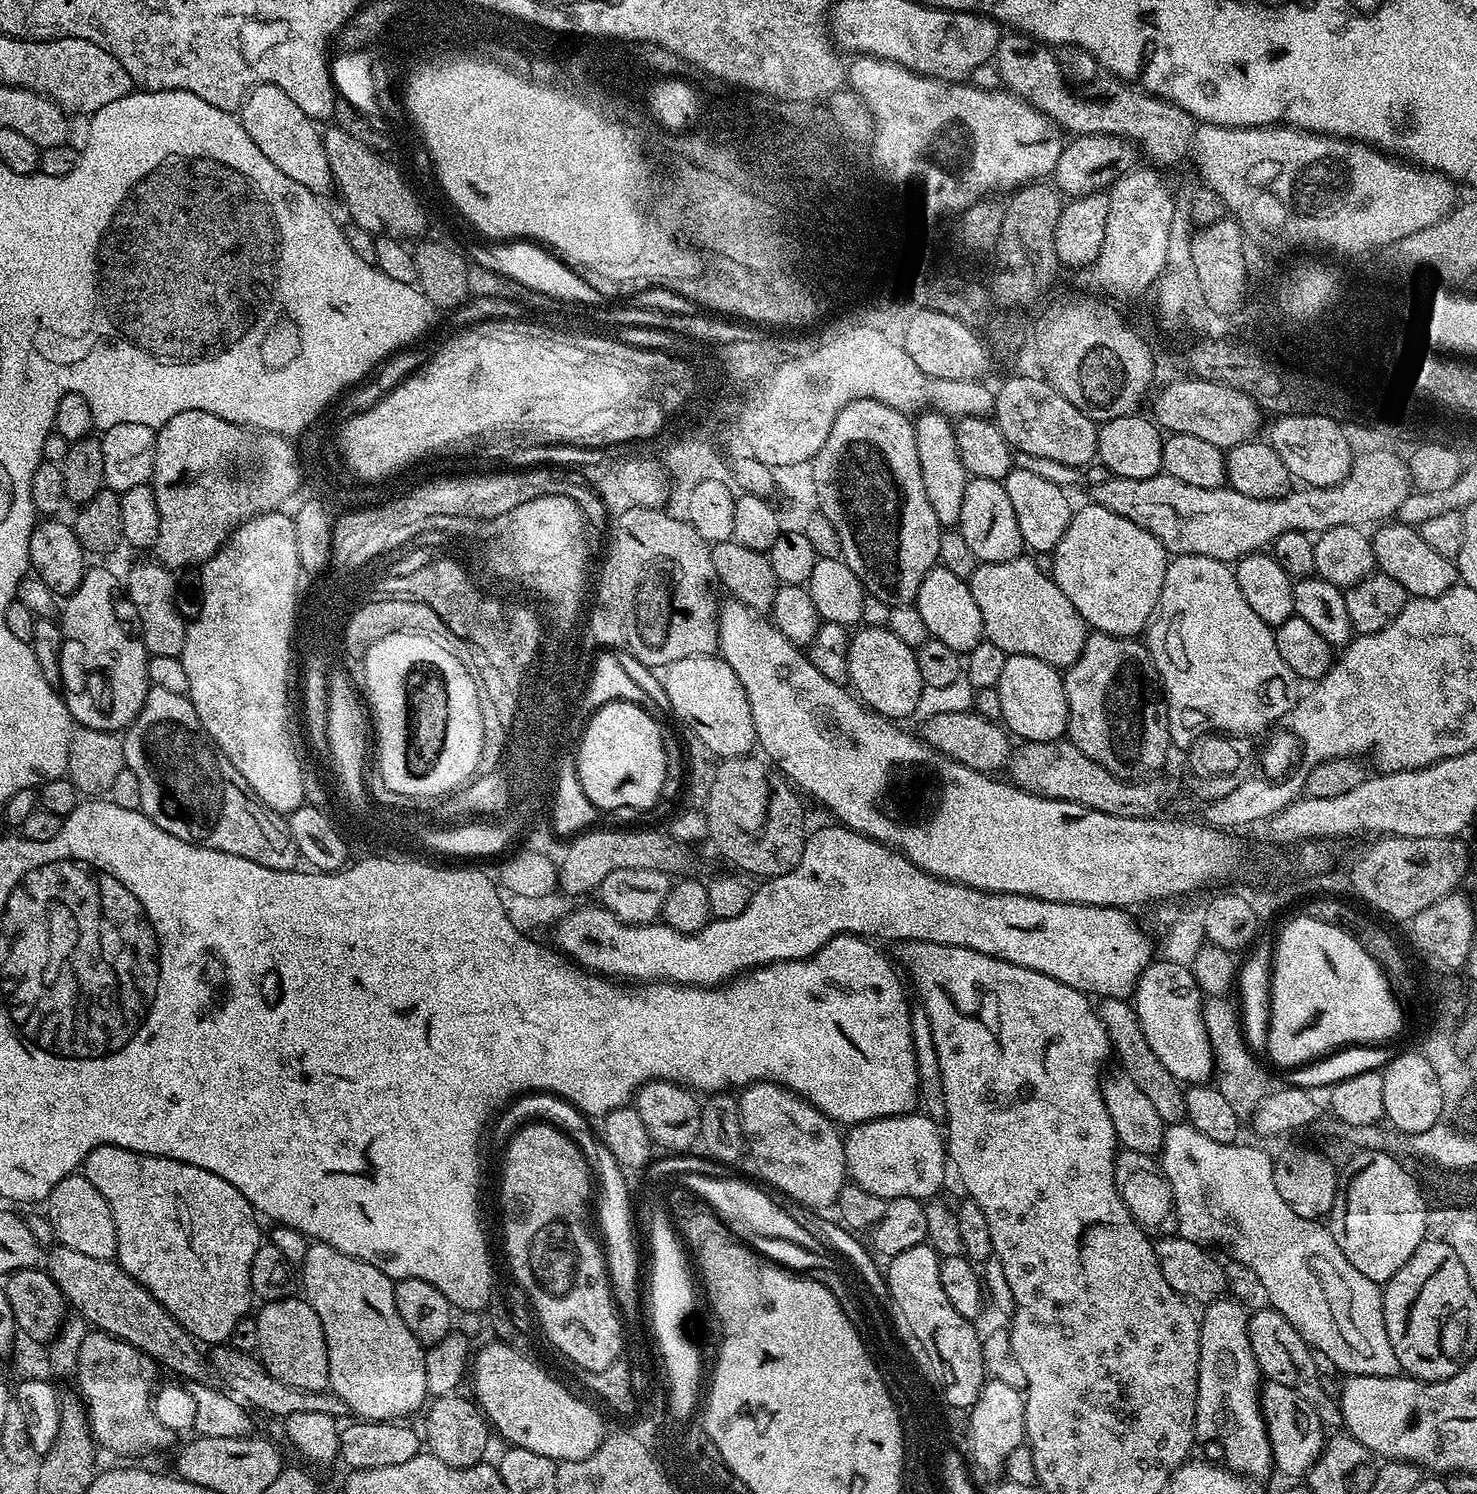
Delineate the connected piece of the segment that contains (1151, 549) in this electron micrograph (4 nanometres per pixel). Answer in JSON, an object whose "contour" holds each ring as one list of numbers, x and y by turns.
{"contour":[[1085,504,1085,508,1073,511,1066,534,1052,552,1051,577,1074,602,1074,610,1082,614,1089,629,1139,637,1156,615,1170,554,1150,530,1142,530,1130,518,1122,518,1101,504]]}

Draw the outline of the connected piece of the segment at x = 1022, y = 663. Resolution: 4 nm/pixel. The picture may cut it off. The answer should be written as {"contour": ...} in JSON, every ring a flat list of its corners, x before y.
{"contour":[[1008,656,995,690,1002,702,1000,720,1013,737,1021,736,1019,739,1024,742,1050,742,1067,733,1068,703,1064,678,1046,662,1029,656]]}

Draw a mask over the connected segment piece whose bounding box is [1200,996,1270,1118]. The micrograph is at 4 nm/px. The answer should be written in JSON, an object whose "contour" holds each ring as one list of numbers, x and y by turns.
{"contour":[[1209,996,1201,1003,1200,1009,1202,1010,1208,1037,1210,1038,1212,1055,1216,1058,1214,1069,1215,1087,1219,1088,1222,1098,1226,1098,1226,1102,1230,1102,1230,1106,1234,1106,1234,1114,1238,1114,1241,1118,1251,1118,1256,1109,1258,1109,1259,1103,1270,1093,1268,1072,1256,1061,1259,1060,1257,1053,1248,1048,1241,1024,1241,1013,1238,1011,1237,1005,1235,1003,1232,1005,1230,1001,1231,999,1223,996]]}

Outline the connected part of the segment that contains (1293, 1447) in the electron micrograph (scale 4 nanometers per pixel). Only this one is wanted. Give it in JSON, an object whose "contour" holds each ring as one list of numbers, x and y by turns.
{"contour":[[1268,1380,1260,1389,1260,1412,1270,1438,1272,1463,1284,1476,1307,1477,1324,1449,1326,1431,1318,1420,1316,1408,1288,1386]]}

